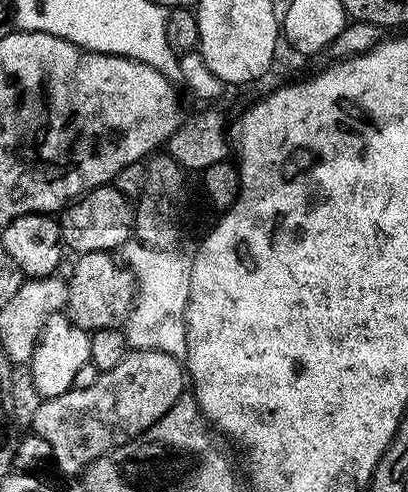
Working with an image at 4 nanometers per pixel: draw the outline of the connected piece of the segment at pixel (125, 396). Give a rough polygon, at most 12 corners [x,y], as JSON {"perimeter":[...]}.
{"perimeter":[[129,348],[90,387],[41,400],[30,429],[62,472],[154,427],[181,358]]}

